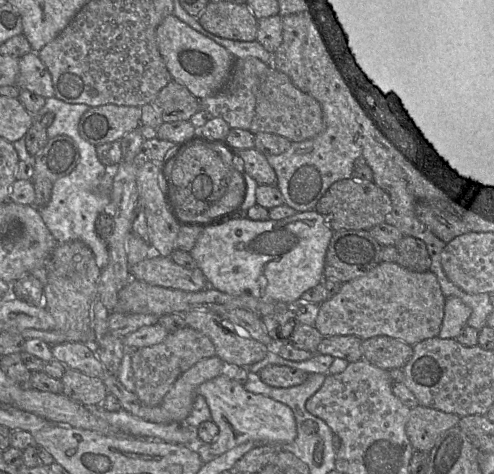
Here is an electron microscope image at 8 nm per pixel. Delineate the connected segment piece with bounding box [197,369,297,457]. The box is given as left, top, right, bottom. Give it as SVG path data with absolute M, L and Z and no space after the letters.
M231 370L201 384L197 394L205 398L211 420L219 428L217 438L209 445L215 457L248 441L259 444L287 444L297 436L297 425L292 409L286 404L263 394L247 391L231 376Z

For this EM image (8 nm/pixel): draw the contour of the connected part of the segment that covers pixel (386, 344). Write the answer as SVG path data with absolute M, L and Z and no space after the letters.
M376 336L362 340L363 359L390 371L403 368L413 355L413 346L395 338Z

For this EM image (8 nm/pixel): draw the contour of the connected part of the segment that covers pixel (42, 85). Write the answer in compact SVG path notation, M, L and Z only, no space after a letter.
M30 52L19 58L16 86L44 98L54 97L51 74L35 52Z

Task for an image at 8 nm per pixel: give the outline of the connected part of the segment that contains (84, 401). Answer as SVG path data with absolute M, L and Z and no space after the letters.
M66 369L61 378L62 393L82 405L101 405L107 395L103 381L75 369Z

